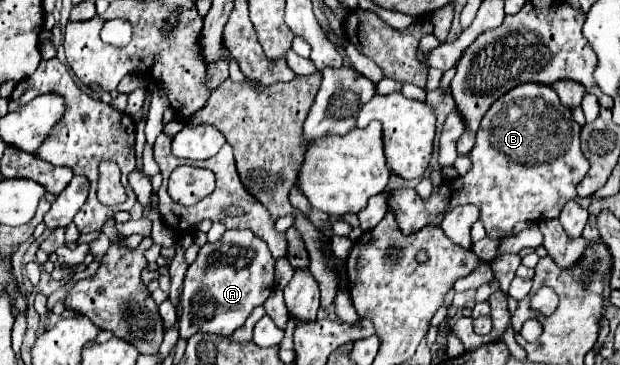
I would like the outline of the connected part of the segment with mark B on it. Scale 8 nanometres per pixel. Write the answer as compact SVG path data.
M535 82L519 84L495 100L485 112L475 146L469 152L473 166L465 176L445 182L429 200L421 200L411 188L393 190L389 208L395 210L399 228L411 234L427 224L439 226L445 212L459 204L475 204L481 210L479 220L487 236L503 240L521 220L537 220L537 216L545 220L559 218L569 200L581 200L583 206L589 204L587 198L579 198L575 192L575 186L589 170L579 136L581 126L573 120L571 108L561 104L551 86Z

